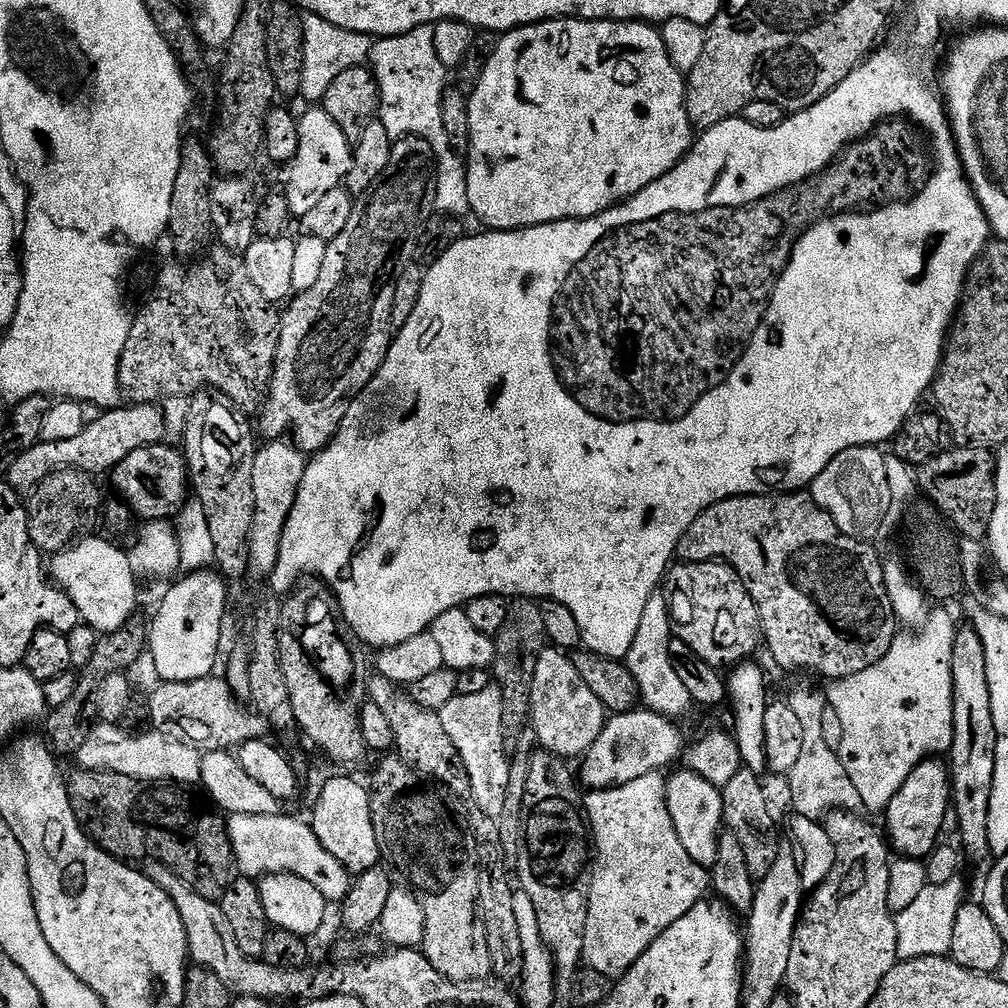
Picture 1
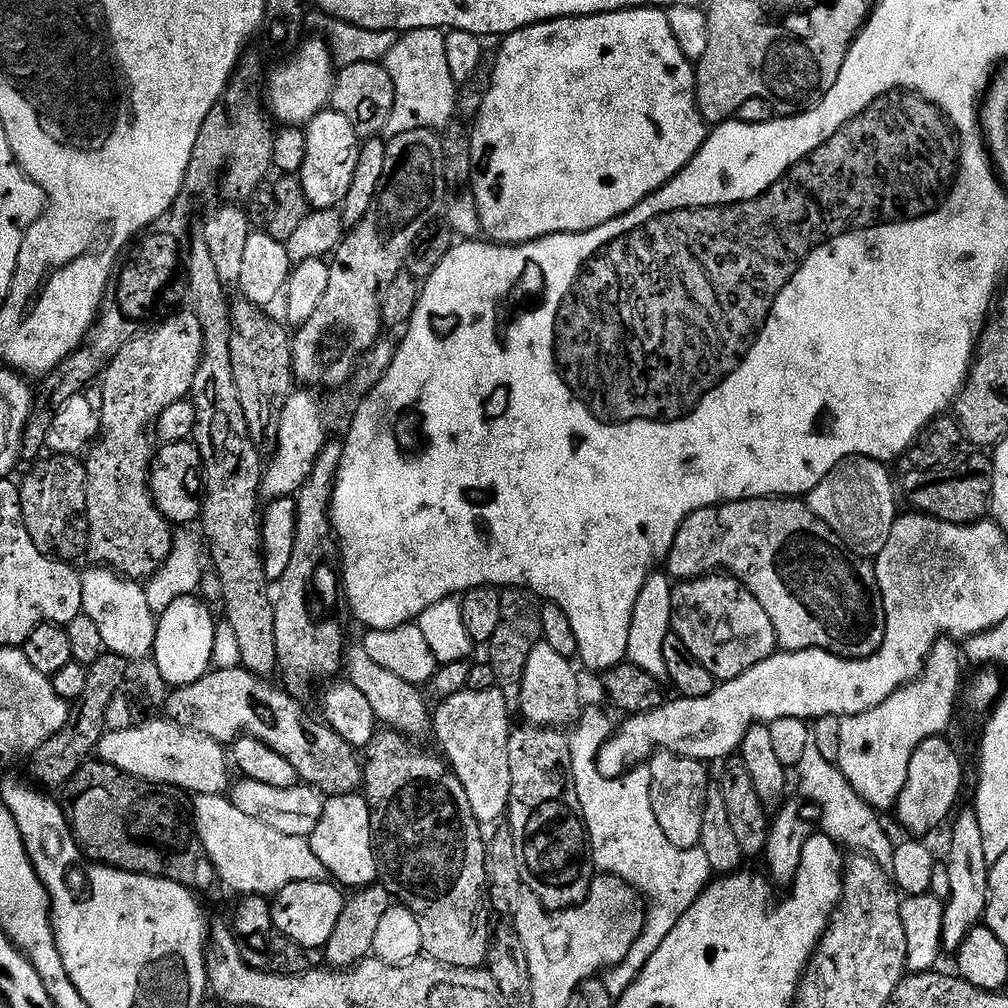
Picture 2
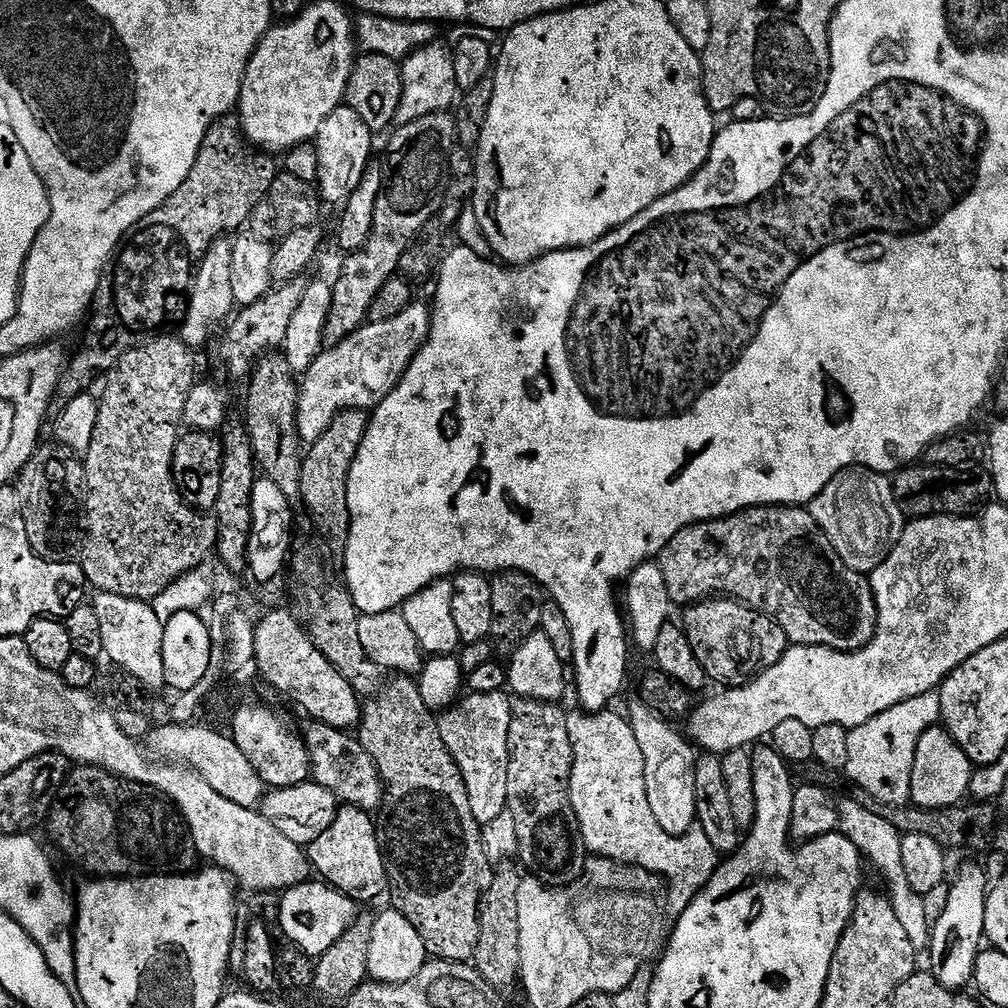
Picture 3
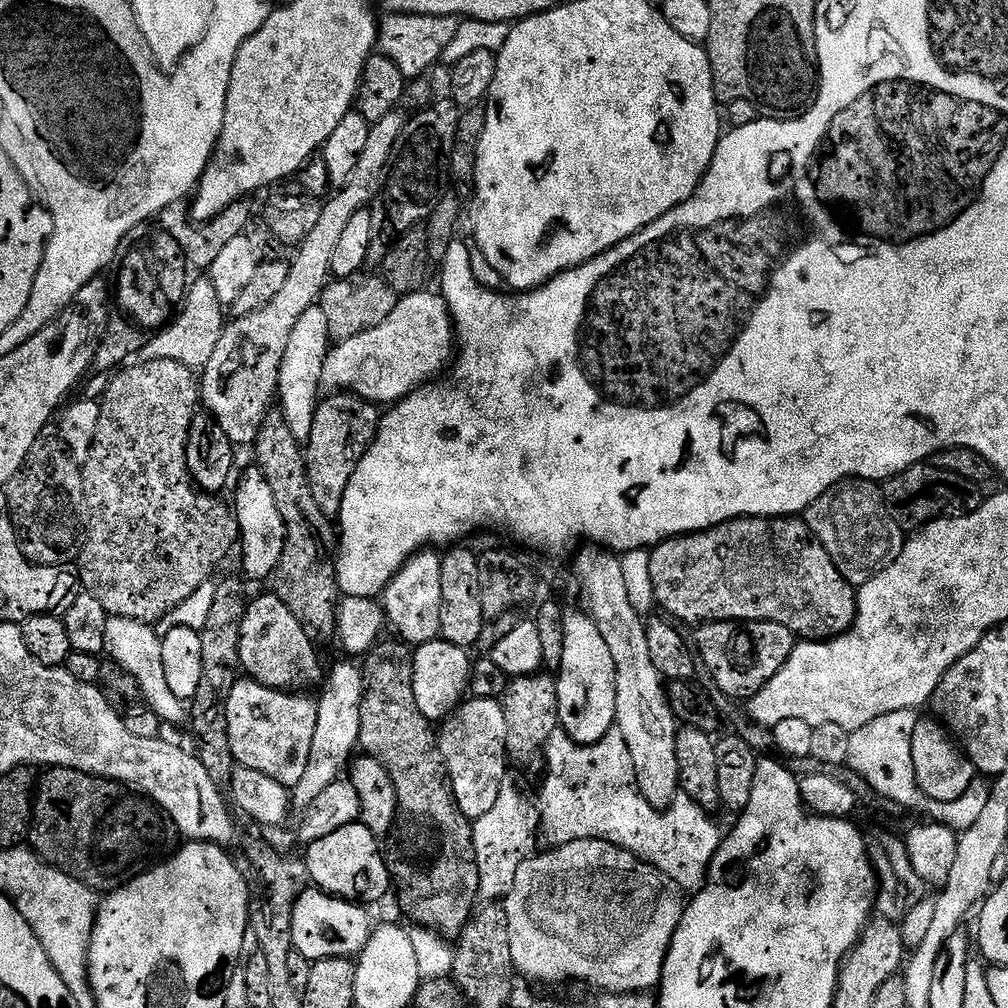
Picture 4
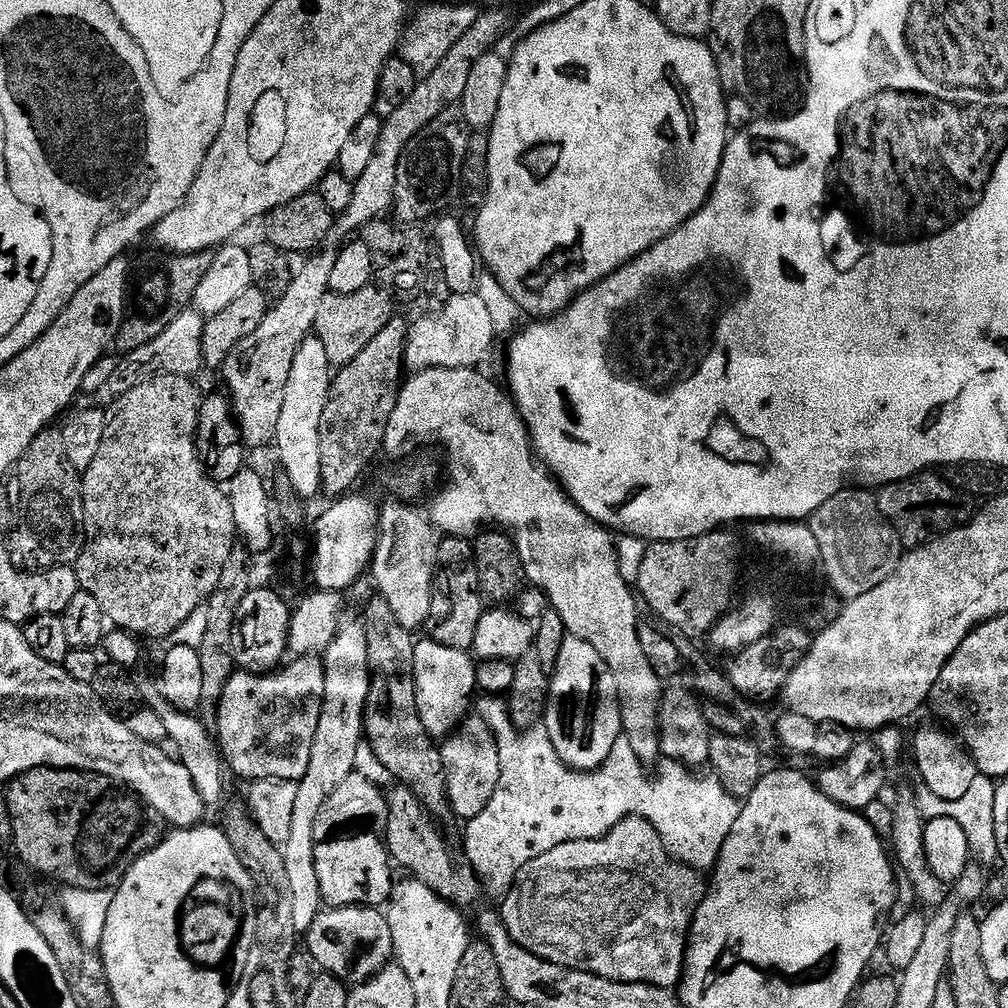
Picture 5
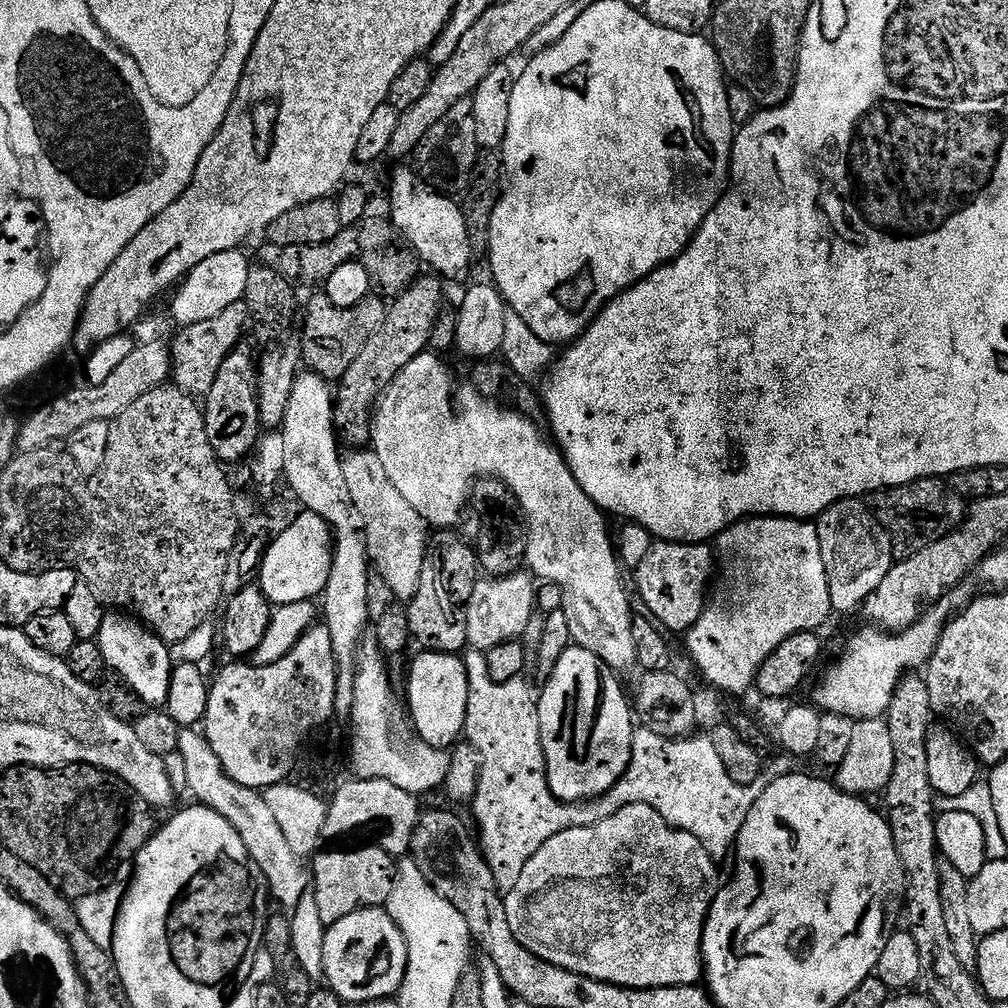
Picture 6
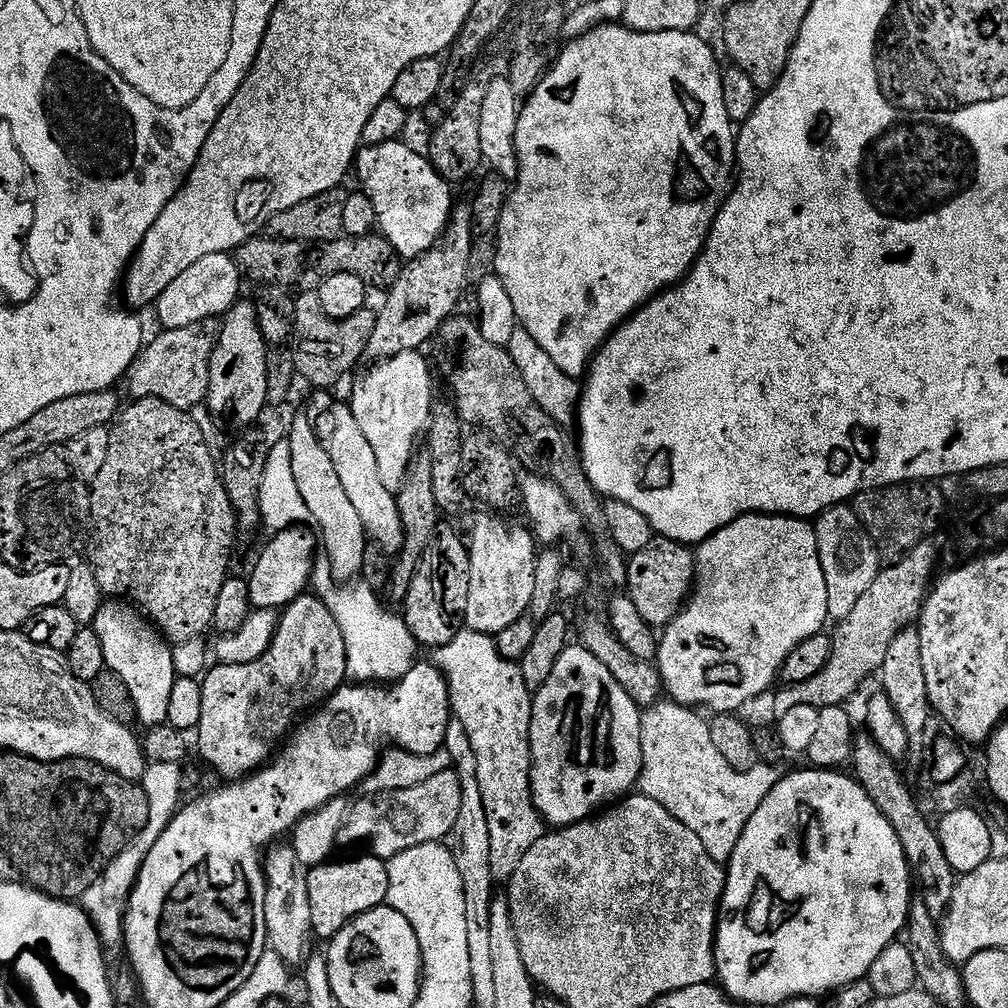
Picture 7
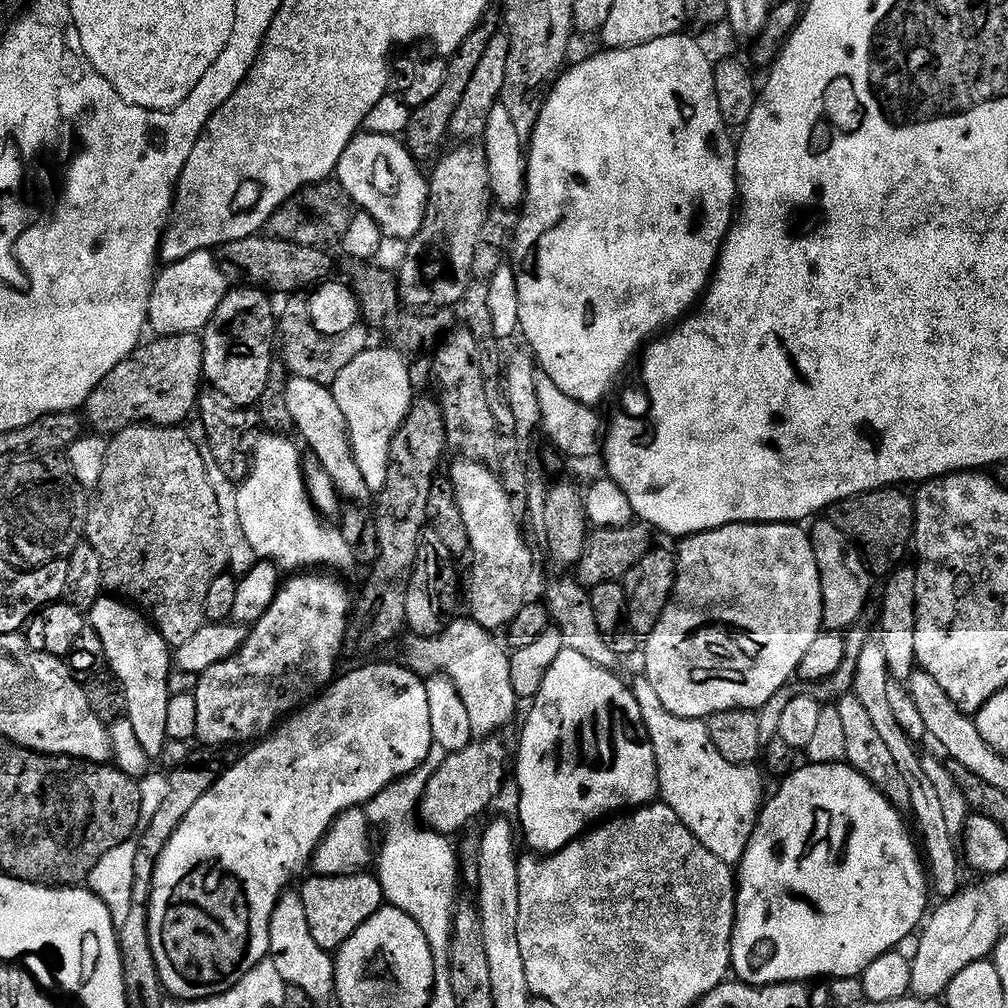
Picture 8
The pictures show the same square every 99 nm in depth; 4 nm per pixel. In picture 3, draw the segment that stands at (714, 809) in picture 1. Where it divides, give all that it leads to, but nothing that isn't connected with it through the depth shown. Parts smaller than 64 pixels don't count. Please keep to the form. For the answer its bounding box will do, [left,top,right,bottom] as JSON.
[626,702,698,836]

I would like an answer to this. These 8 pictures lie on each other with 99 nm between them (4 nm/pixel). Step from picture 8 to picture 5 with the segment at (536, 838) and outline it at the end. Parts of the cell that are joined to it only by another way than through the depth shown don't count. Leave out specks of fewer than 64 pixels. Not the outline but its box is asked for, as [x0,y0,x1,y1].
[542,634,622,772]

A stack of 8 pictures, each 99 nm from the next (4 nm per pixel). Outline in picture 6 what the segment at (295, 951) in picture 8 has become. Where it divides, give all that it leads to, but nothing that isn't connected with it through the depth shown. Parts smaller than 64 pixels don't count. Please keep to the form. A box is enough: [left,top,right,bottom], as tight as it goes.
[179,731,310,910]

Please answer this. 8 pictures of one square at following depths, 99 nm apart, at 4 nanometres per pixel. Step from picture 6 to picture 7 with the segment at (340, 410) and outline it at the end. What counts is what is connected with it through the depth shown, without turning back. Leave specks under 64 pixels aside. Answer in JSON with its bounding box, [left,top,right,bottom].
[366,207,471,361]

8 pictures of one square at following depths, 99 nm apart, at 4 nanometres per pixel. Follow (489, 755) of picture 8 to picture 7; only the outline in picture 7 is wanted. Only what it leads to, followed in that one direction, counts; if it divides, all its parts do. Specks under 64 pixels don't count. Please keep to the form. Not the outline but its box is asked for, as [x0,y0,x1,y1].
[339,770,462,861]

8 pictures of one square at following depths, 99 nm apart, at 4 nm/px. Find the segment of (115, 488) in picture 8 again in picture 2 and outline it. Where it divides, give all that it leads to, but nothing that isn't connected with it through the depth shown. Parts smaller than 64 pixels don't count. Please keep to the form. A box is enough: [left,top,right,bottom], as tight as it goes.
[86,315,203,582]

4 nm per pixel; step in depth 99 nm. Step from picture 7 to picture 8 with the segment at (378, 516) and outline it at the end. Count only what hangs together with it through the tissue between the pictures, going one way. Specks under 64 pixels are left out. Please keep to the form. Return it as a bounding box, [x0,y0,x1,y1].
[286,376,370,502]

